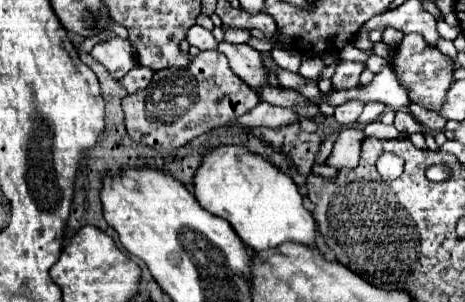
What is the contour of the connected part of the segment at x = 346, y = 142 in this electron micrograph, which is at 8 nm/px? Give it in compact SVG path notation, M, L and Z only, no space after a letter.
M360 126L354 128L344 128L334 144L332 154L328 156L328 164L334 166L336 170L340 168L356 168L360 160L360 144L364 140L364 130Z

